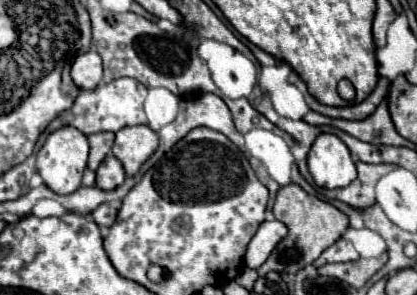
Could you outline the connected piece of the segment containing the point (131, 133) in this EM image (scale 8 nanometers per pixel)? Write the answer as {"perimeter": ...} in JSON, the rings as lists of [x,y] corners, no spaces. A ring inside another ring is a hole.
{"perimeter":[[[148,125],[124,127],[116,133],[112,153],[124,165],[126,175],[136,175],[144,161],[158,149],[158,135]]]}

